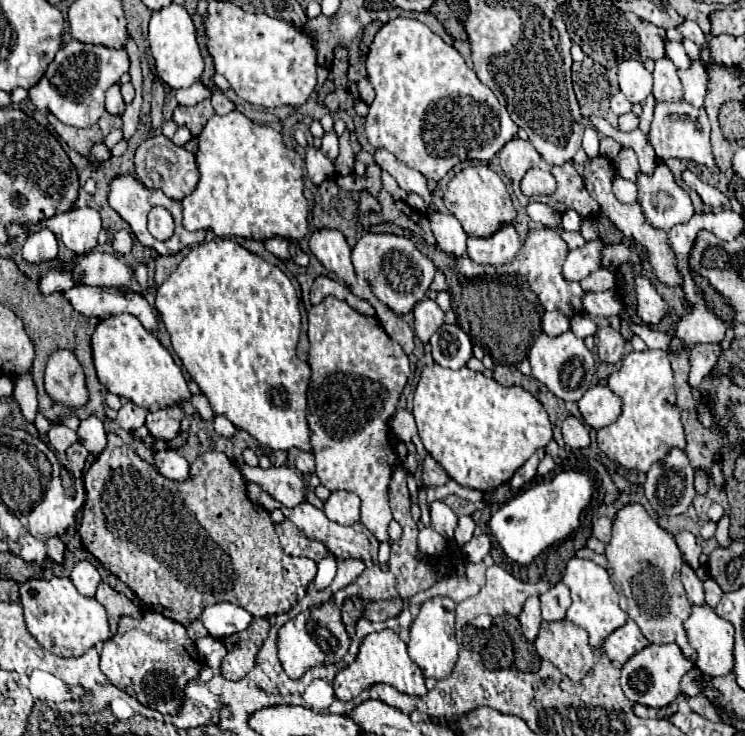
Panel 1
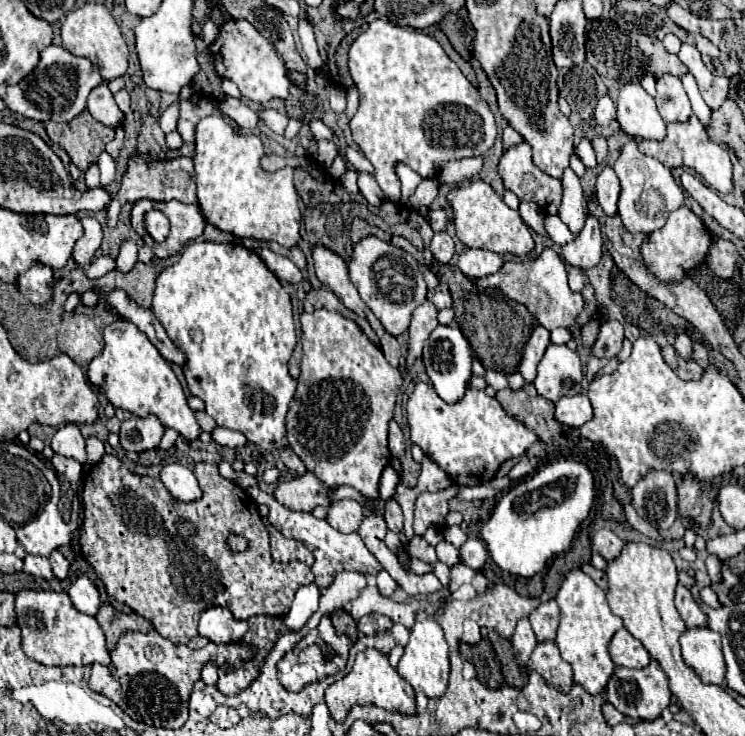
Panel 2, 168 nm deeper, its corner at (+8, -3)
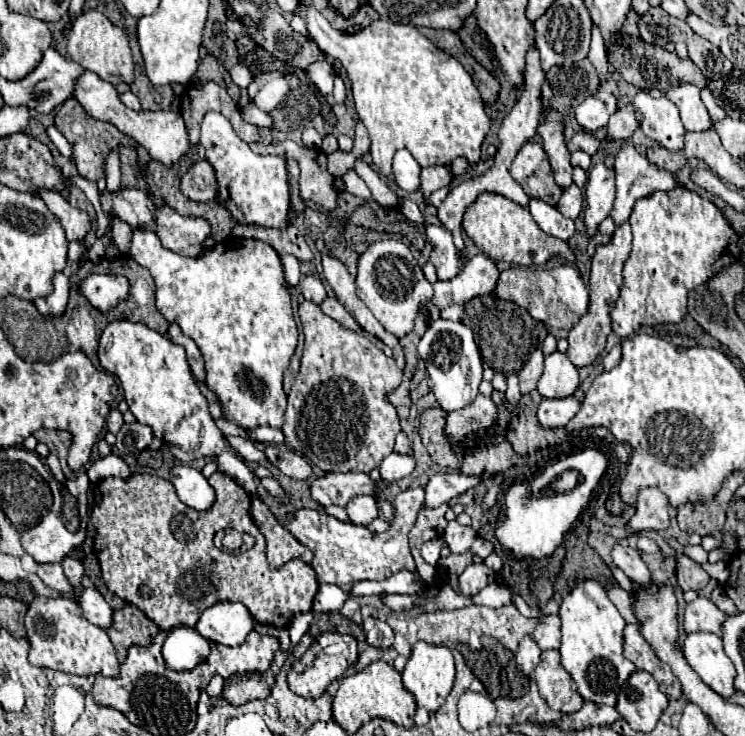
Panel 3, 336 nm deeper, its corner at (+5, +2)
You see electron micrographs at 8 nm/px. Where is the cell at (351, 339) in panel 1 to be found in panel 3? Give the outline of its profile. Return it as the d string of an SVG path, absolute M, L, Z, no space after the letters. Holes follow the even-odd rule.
M303 302L299 306L299 318L305 334L305 348L301 358L301 370L289 392L289 404L285 412L283 434L289 448L301 452L309 462L317 464L323 472L363 472L379 468L381 460L393 452L395 436L399 434L399 416L389 402L389 394L401 384L403 372L393 358L387 358L365 336L347 330L331 316L323 314L317 304Z

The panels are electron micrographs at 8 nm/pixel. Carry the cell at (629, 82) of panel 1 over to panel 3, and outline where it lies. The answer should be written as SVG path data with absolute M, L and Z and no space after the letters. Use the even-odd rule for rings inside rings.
M639 90L633 100L633 108L641 114L641 130L651 140L659 142L669 150L683 148L685 128L679 118L679 110L665 96L653 98L647 90Z

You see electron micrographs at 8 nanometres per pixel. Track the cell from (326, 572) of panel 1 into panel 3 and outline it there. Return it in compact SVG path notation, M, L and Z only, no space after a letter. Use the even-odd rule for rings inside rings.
M299 612L299 614L295 614L295 618L289 624L289 634L291 634L291 644L293 646L303 638L303 634L309 628L311 620L313 620L311 612Z

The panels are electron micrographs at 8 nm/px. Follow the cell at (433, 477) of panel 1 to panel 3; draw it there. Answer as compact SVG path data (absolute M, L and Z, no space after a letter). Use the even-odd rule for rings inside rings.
M425 486L399 492L393 498L395 520L391 522L391 528L381 534L369 532L365 526L341 522L325 512L321 516L321 512L307 510L307 508L301 508L289 514L285 528L309 548L315 548L319 544L319 550L311 550L313 552L311 566L317 572L319 582L345 588L359 580L383 580L399 570L415 570L415 560L409 550L407 534L415 524L415 518L417 518L419 508L423 506L423 500L425 500Z

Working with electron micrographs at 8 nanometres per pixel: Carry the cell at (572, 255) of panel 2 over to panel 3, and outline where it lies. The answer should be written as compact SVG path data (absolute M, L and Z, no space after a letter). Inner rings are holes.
M595 164L589 170L587 182L587 208L583 212L585 234L593 238L597 234L599 224L609 216L615 200L615 172L609 170L605 164Z

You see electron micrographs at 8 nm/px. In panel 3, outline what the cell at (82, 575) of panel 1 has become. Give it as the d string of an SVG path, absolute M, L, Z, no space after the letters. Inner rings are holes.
M85 588L79 596L79 606L83 608L83 614L89 622L101 626L101 628L109 628L111 626L111 616L113 610L111 606L105 602L105 598L101 596L99 590L95 588Z

